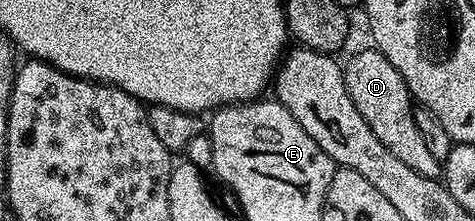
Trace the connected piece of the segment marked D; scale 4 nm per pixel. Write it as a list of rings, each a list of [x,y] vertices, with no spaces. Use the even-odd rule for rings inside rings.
[[[374,48],[359,50],[343,66],[345,76],[345,88],[349,88],[349,96],[353,96],[353,104],[361,116],[365,116],[365,124],[373,128],[373,136],[397,156],[397,160],[402,160],[408,168],[413,168],[413,172],[421,172],[421,176],[439,178],[441,174],[441,164],[432,154],[429,148],[425,148],[425,140],[421,140],[421,132],[415,123],[415,111],[413,109],[413,99],[407,91],[405,80],[389,60]]]

